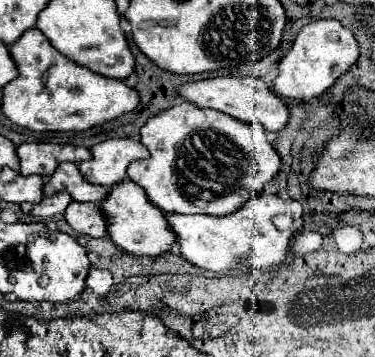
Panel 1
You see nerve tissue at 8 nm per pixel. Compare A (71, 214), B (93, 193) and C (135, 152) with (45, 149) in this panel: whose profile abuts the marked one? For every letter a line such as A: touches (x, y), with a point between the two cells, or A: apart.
A: apart
B: touches (59, 163)
C: touches (88, 158)

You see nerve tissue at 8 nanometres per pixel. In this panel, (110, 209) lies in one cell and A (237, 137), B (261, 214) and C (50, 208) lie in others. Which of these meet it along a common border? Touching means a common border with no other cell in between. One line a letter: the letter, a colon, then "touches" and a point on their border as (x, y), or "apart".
A: touches (145, 194)
B: touches (170, 227)
C: apart

